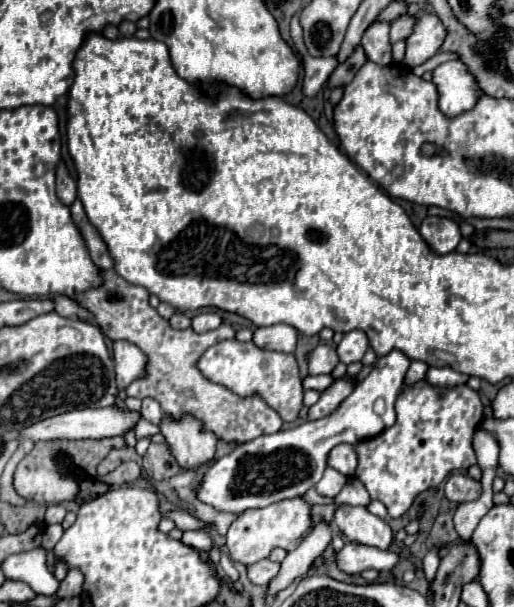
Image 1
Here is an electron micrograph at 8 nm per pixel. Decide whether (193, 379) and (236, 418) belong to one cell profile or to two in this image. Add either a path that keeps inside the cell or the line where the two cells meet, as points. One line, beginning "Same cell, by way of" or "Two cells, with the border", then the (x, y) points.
Same cell, by way of (206, 410)

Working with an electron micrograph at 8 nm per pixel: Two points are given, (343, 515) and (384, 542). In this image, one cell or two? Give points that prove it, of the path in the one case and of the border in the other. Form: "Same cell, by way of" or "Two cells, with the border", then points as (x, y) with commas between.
Same cell, by way of (360, 531)

